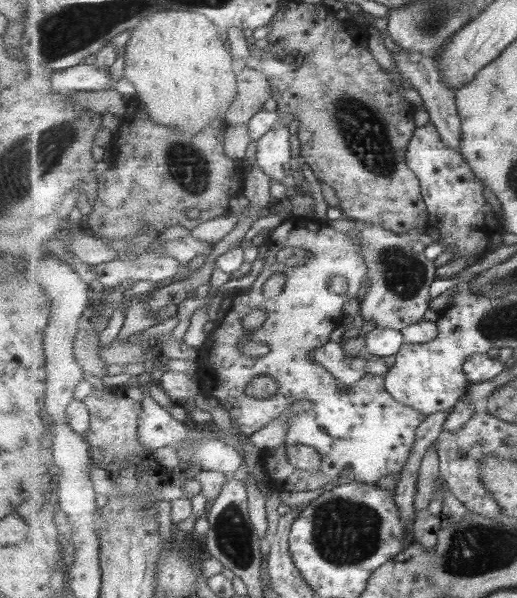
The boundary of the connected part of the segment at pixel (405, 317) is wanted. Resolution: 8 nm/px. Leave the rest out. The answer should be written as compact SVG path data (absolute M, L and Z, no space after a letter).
M364 224L352 233L361 240L360 253L368 265L370 288L361 303L365 322L372 320L377 327L405 329L426 318L431 309L430 290L438 279L438 266L422 252L414 250L415 242L406 235L387 230L379 225Z

